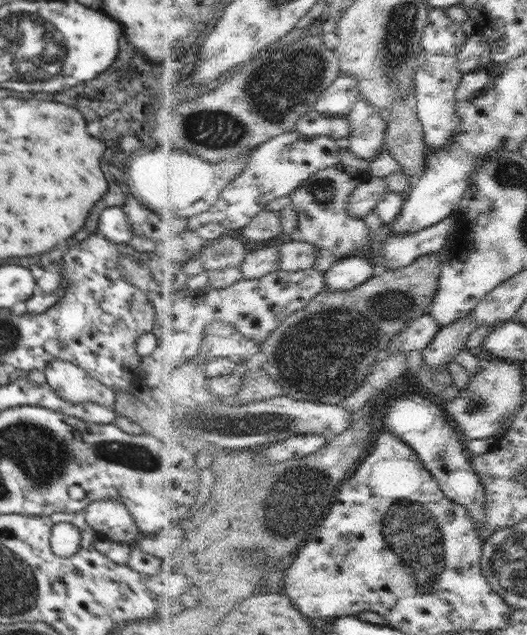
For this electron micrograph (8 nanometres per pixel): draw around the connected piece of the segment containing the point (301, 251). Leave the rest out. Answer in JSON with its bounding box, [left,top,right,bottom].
[280,238,320,271]

